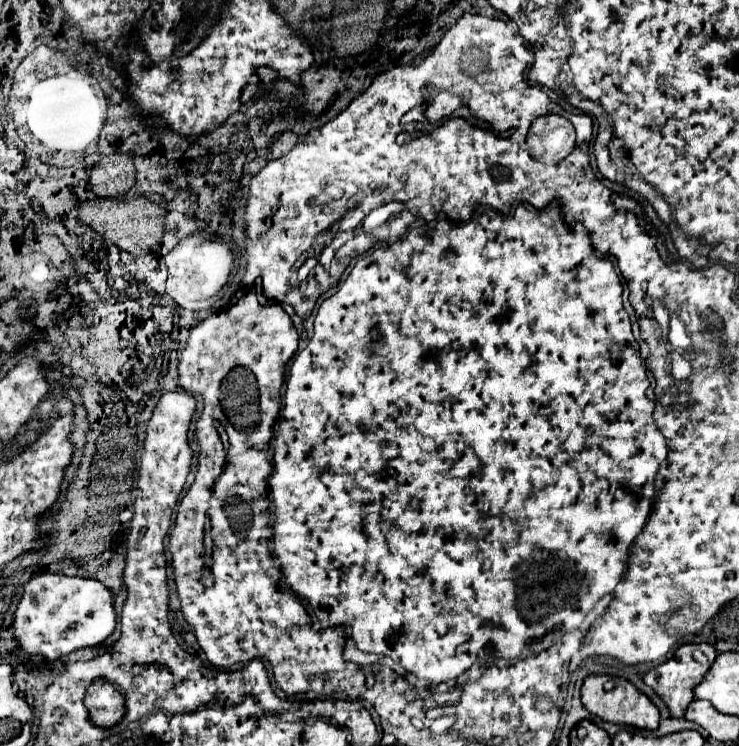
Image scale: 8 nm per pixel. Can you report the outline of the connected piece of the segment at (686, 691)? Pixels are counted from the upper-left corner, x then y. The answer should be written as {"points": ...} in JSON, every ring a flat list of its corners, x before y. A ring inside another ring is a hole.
{"points":[[684,644,676,650,676,654,670,660,646,672,644,682,656,690,656,694,666,702,674,718,682,718,688,704,694,700,694,688,700,684,702,676,710,670,714,660,716,660,716,648,712,644]]}

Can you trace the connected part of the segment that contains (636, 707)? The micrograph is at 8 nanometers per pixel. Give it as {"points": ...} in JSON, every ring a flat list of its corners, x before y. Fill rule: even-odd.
{"points":[[592,674,584,680,582,686,582,704,596,714,598,718,602,718,604,722,612,722,612,724,632,724,638,728,646,728,646,730,656,730,658,728,658,720,660,720,660,712,658,708,650,702,650,698,646,694,642,694,638,688,634,688,628,680,620,678,614,686,614,690,606,692,604,690,604,682,608,680,606,674]]}

